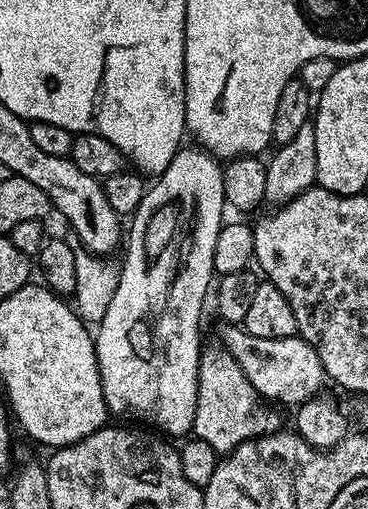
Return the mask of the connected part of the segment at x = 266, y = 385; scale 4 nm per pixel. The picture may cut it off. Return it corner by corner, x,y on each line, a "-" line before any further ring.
222,322
218,334
221,345
240,364
244,376
252,384
252,388
263,399
274,402
294,402
301,404
319,393
324,383
322,365
316,352
300,336
268,340
260,336
252,336
241,325

